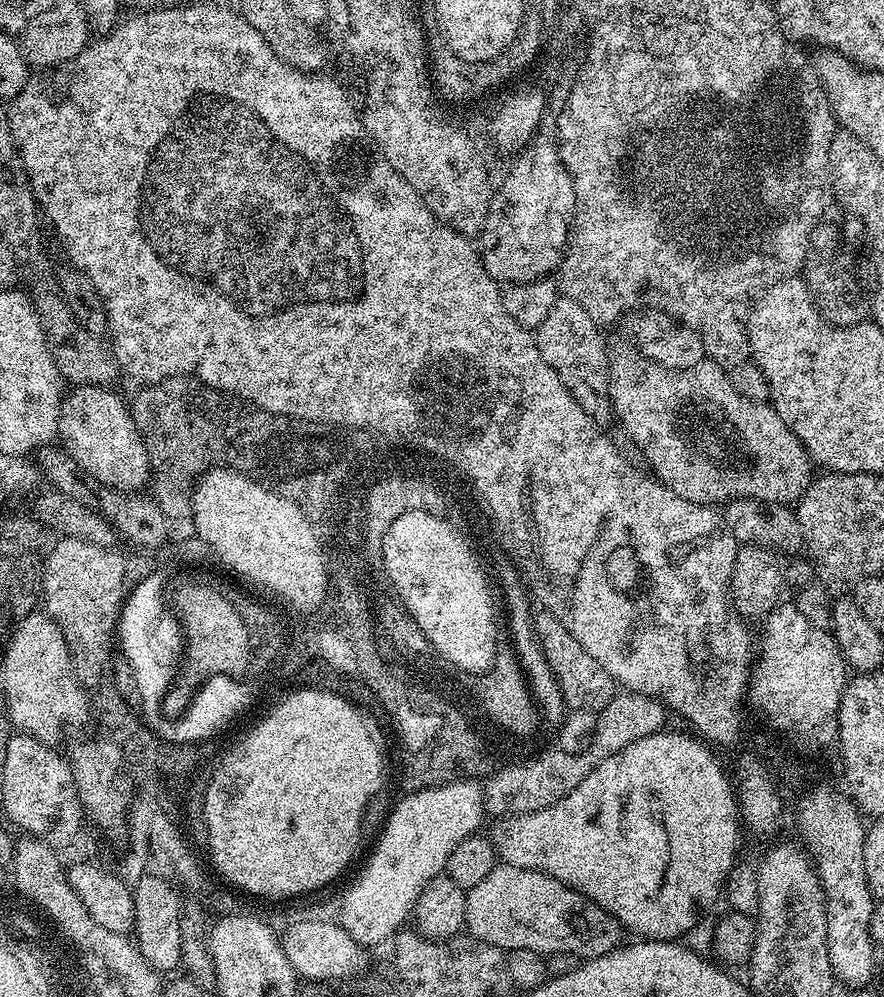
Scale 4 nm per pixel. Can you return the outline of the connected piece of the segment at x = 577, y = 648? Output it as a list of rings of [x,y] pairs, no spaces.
[[[543,610],[537,613],[536,628],[534,627],[536,642],[544,652],[546,662],[550,664],[550,670],[561,687],[562,698],[567,707],[571,710],[599,712],[606,706],[606,702],[610,702],[616,695],[616,681],[610,678],[610,674],[606,674],[606,670],[602,670],[602,665],[582,647],[574,634],[570,634],[570,630],[566,630],[566,626],[562,626],[562,622],[558,622],[558,618],[554,618],[554,614]]]

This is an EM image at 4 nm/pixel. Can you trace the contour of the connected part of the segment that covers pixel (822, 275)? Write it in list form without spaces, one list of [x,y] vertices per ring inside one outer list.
[[[839,206],[829,207],[812,232],[802,278],[808,283],[812,301],[822,318],[837,328],[849,328],[866,320],[866,297],[858,279],[858,260],[856,264],[856,251],[859,248],[861,251],[863,234],[864,223]]]

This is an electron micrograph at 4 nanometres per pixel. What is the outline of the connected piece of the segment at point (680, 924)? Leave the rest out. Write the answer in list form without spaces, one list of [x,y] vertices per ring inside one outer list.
[[[661,730],[650,734],[646,738],[638,738],[638,742],[626,746],[626,750],[618,750],[614,758],[606,758],[584,779],[581,784],[574,786],[566,798],[554,802],[554,806],[546,806],[542,810],[534,810],[530,814],[521,816],[506,816],[495,821],[490,831],[492,845],[496,848],[497,857],[510,866],[518,866],[522,870],[544,872],[550,878],[562,882],[570,890],[582,894],[585,900],[602,906],[633,937],[644,940],[679,941],[695,923],[709,915],[708,911],[721,899],[724,884],[728,881],[730,870],[737,863],[736,839],[742,833],[742,824],[738,819],[737,793],[734,784],[728,781],[726,773],[720,769],[716,756],[707,743],[701,742],[695,735],[683,736],[680,732]]]

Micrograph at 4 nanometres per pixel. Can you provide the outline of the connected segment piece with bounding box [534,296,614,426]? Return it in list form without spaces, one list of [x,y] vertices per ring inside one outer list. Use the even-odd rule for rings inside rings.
[[[560,296],[554,302],[550,315],[542,321],[542,326],[534,330],[538,354],[558,378],[562,378],[562,386],[570,390],[570,398],[590,414],[595,424],[608,426],[613,423],[612,403],[610,402],[610,380],[608,378],[608,357],[610,344],[604,341],[600,333],[601,325],[597,319],[586,314],[578,302]]]

